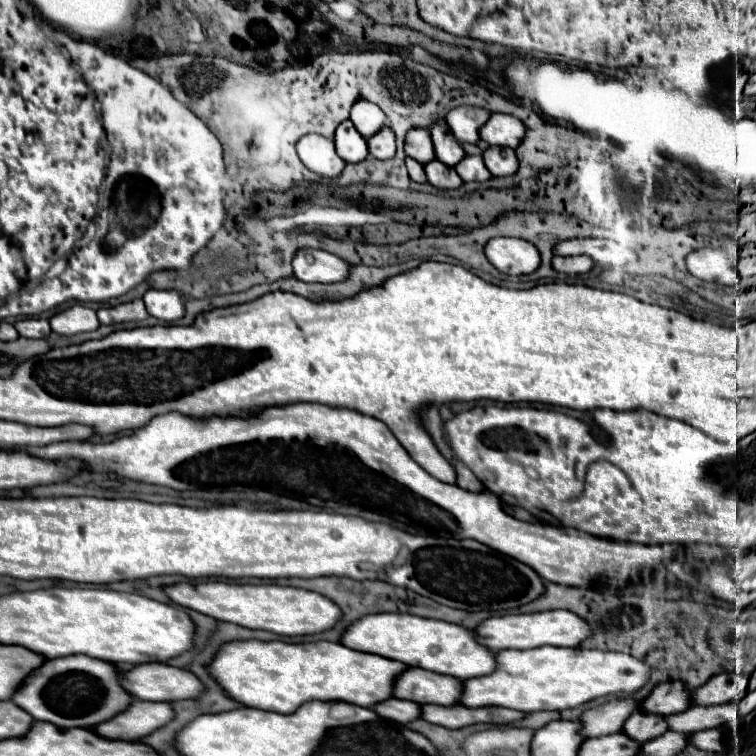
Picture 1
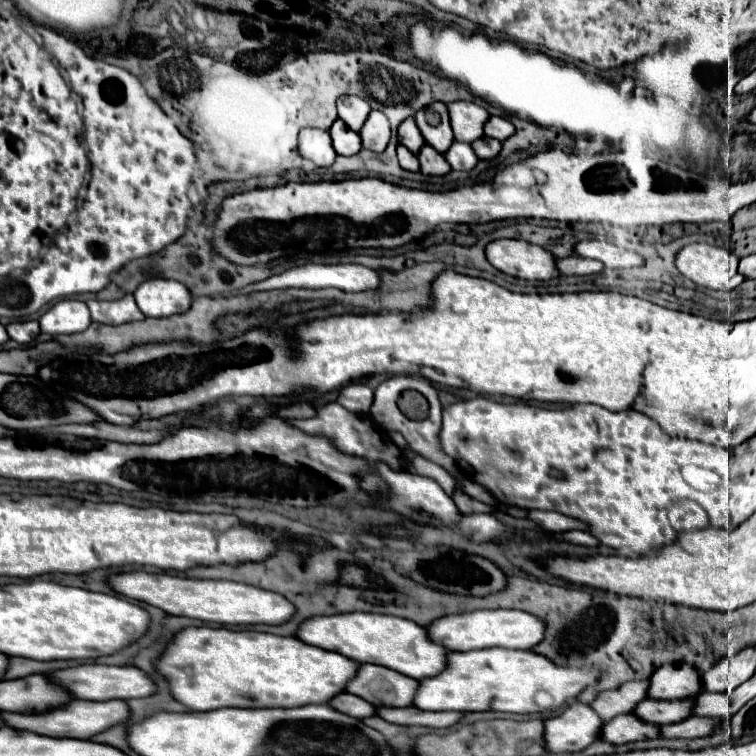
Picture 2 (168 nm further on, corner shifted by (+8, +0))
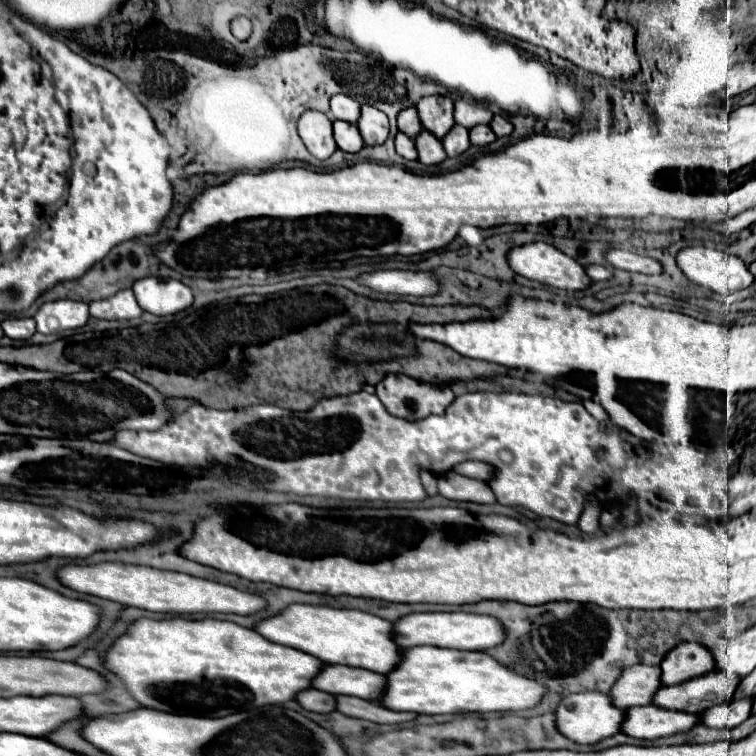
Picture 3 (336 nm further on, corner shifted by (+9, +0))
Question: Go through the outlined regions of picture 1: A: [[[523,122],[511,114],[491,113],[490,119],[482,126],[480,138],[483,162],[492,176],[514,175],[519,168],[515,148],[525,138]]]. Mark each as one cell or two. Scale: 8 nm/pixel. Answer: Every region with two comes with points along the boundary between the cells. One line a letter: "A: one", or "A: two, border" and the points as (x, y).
A: two, border (484, 145), (500, 145), (514, 149)

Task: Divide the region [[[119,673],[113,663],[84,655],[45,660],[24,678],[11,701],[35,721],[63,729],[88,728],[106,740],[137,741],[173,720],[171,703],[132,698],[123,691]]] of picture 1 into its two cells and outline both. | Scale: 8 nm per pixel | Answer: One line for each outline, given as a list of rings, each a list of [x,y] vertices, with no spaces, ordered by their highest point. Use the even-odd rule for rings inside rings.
[[[84,655],[58,657],[45,660],[19,685],[11,701],[28,712],[35,721],[54,724],[54,727],[88,728],[109,720],[132,703],[132,696],[123,691],[119,683],[120,671],[113,663],[90,659]]]
[[[134,699],[125,711],[118,712],[89,730],[106,740],[137,741],[169,724],[173,717],[171,703]]]

